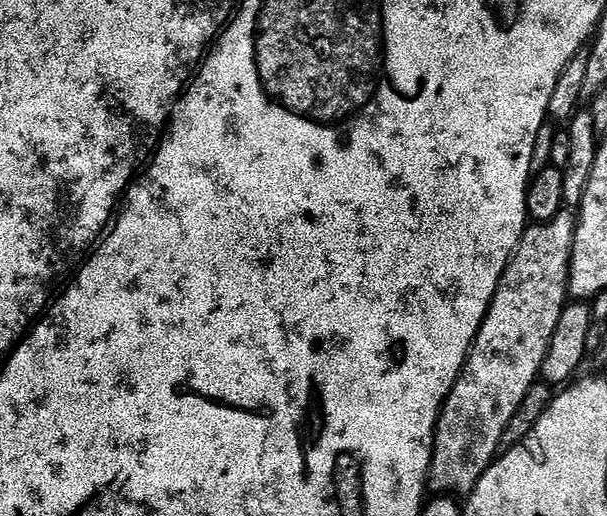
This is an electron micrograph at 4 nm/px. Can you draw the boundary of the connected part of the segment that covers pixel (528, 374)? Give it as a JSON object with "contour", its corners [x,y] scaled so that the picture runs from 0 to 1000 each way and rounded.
{"contour":[[[929,405],[918,413],[918,421],[911,421],[911,428],[875,432],[862,450],[848,492],[837,506],[832,529],[819,552],[809,597],[804,599],[783,665],[776,671],[769,709],[746,746],[740,769],[730,779],[717,826],[717,868],[710,874],[707,944],[712,953],[717,950],[717,955],[728,955],[736,963],[768,961],[824,880],[825,847],[839,816],[845,816],[858,777],[865,777],[865,762],[871,762],[875,748],[890,733],[911,638],[918,638],[918,622],[937,585],[934,539],[949,430],[949,411]]]}

